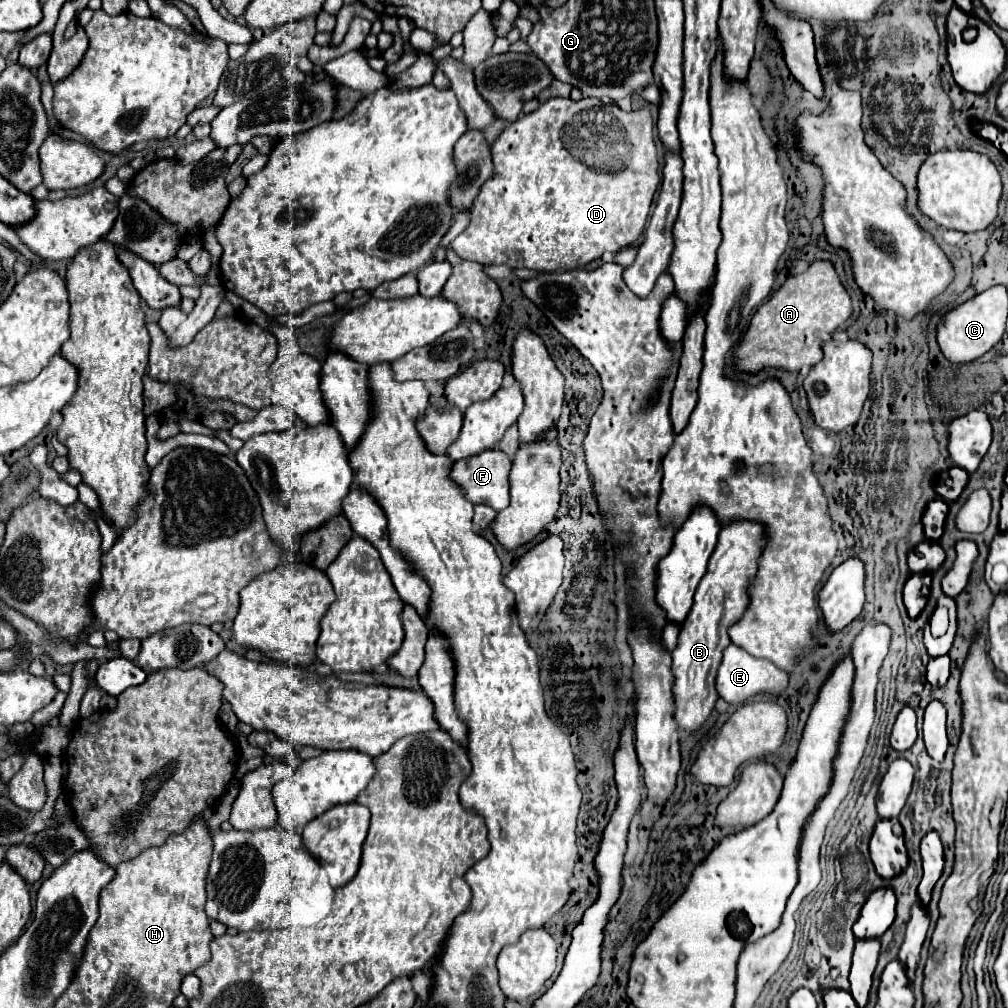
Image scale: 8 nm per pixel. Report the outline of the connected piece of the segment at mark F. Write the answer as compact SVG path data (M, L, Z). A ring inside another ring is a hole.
M495 448L495 450L485 450L477 456L455 462L449 476L451 476L451 480L455 480L457 486L463 488L465 498L471 504L487 504L499 512L509 506L509 480L507 480L509 470L511 470L511 458L505 452Z

